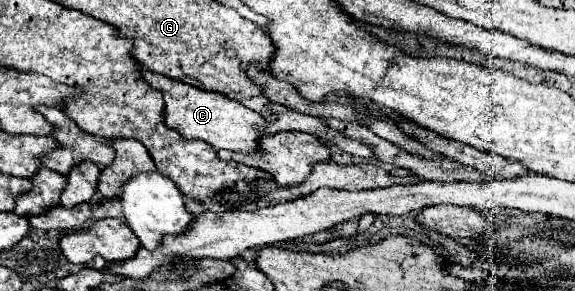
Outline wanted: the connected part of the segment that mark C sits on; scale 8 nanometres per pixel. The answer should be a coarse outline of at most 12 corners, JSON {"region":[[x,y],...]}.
{"region":[[151,73],[165,123],[249,155],[265,121],[227,95]]}

